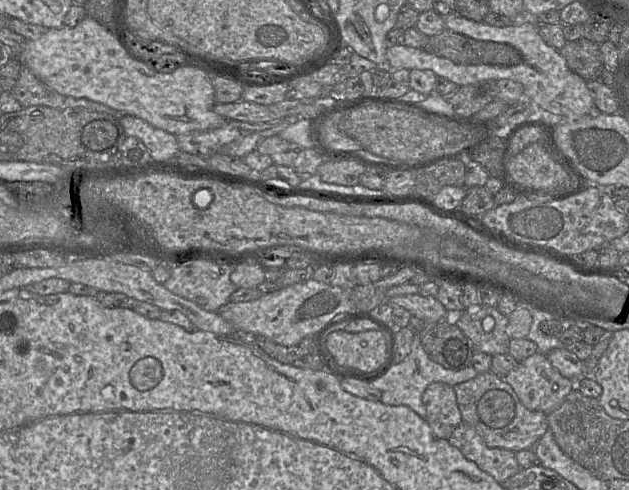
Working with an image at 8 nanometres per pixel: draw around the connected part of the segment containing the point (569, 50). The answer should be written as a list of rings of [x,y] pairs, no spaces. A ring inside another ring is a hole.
[[[584,37],[567,41],[559,50],[568,67],[586,81],[596,80],[603,71],[600,44]]]

